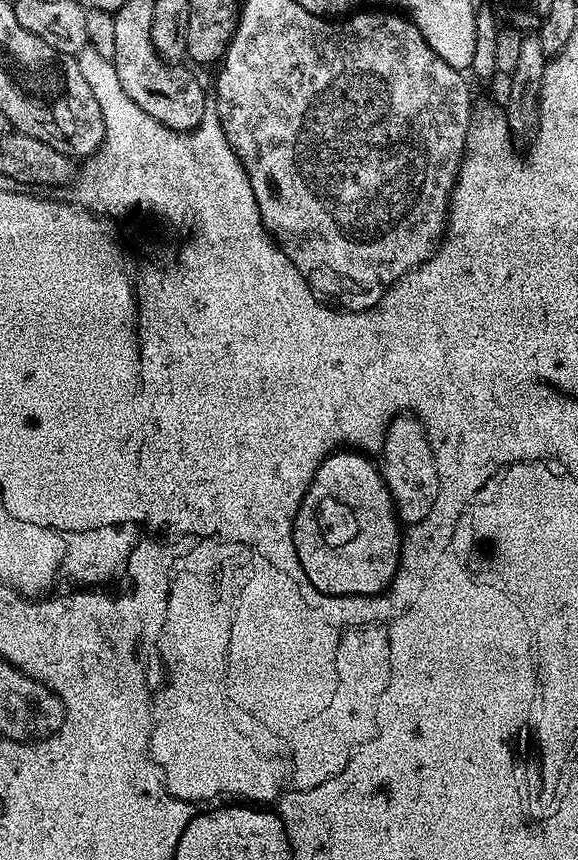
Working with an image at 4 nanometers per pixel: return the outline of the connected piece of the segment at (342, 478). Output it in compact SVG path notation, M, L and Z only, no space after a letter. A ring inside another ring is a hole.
M360 450L331 452L322 466L318 466L292 527L297 565L302 562L332 562L332 538L388 538L388 530L394 530L394 521L398 519L396 505L384 482L381 469L377 465L376 468Z

